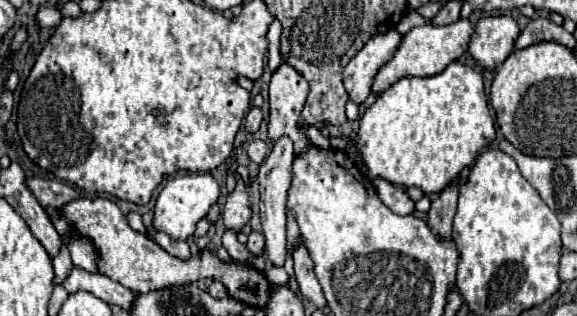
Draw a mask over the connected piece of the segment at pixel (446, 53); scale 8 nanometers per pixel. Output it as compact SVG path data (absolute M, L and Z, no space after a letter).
M459 18L457 22L449 26L419 26L411 28L405 36L401 46L397 48L395 56L377 72L373 82L373 92L381 94L389 86L393 86L397 80L405 76L437 76L447 68L447 64L455 62L469 46L469 38L473 34L473 24L467 18Z

